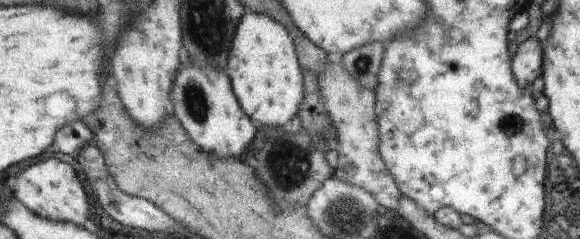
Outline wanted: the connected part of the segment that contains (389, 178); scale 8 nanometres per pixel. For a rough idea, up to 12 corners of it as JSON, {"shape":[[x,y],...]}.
{"shape":[[337,57],[318,76],[339,138],[334,176],[399,212],[376,94]]}

